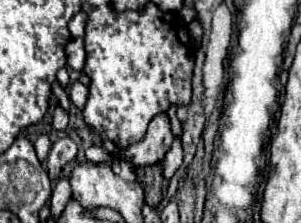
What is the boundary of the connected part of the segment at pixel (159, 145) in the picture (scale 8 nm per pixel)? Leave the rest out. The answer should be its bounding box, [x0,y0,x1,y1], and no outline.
[100,114,174,166]

